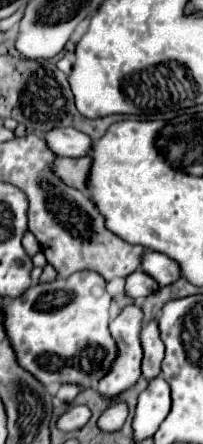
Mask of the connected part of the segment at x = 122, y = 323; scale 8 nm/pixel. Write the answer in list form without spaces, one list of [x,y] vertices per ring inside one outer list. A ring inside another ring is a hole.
[[[138,304],[126,306],[118,318],[110,322],[110,334],[116,340],[116,362],[112,362],[112,370],[98,382],[98,392],[114,398],[140,378],[140,330],[142,330],[142,310]]]

